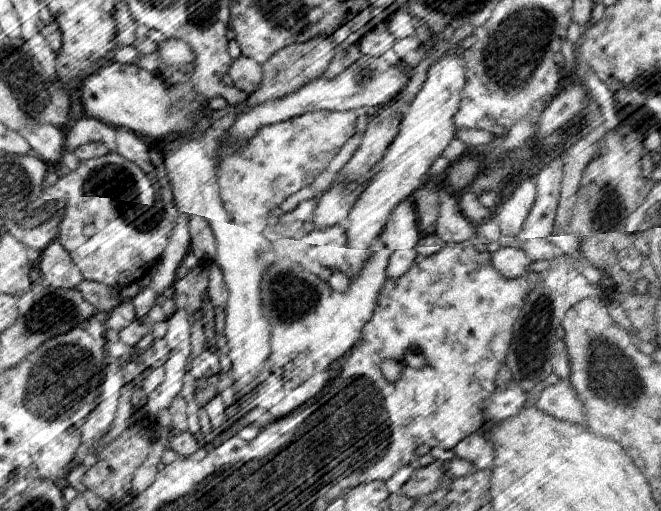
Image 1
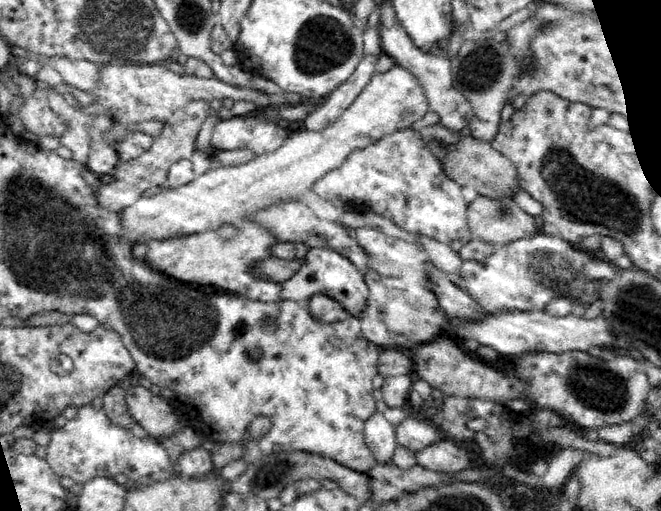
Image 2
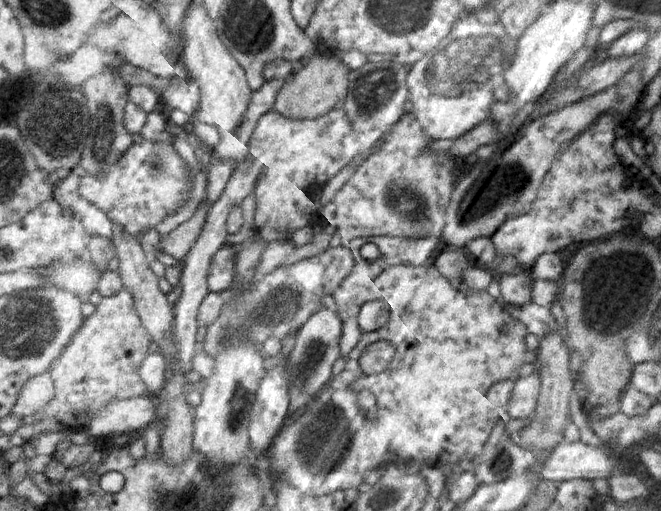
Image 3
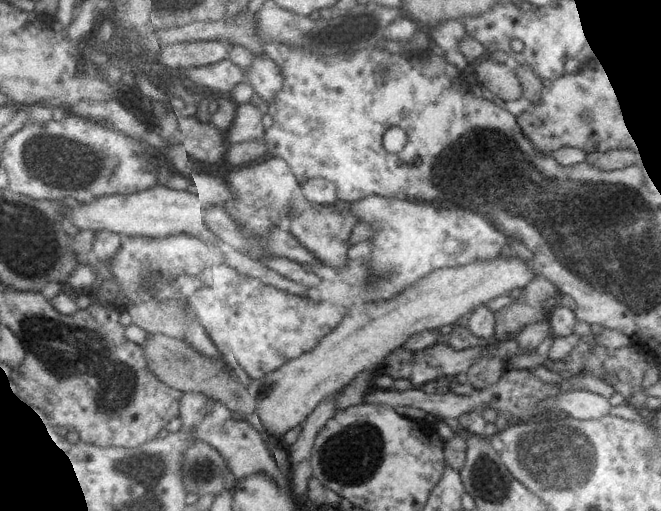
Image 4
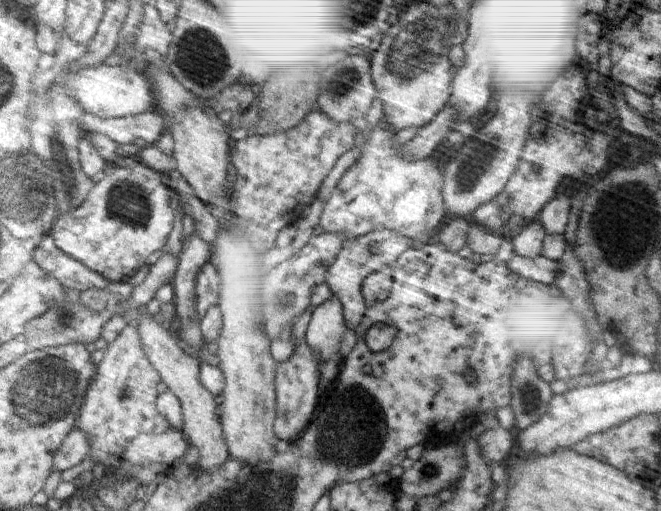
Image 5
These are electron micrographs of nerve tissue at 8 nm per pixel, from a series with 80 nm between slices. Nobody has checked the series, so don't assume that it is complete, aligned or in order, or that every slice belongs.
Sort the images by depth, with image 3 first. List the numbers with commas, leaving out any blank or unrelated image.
3, 5, 2, 4, 1

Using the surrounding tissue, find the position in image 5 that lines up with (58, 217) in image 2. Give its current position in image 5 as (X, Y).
(211, 503)

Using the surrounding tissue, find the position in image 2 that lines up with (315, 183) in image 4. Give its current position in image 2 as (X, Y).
(337, 317)

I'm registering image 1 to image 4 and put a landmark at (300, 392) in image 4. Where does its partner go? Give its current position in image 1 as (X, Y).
(189, 174)

